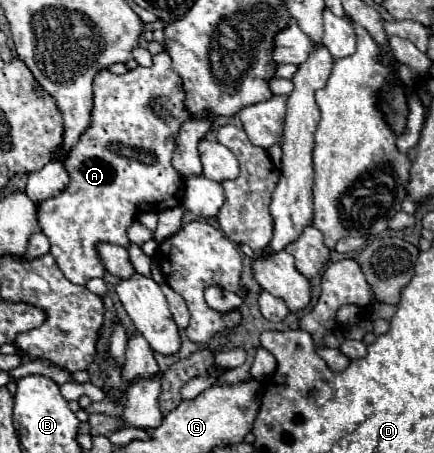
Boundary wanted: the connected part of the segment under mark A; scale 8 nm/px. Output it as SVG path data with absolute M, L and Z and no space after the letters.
M163 51L153 57L151 67L137 67L125 75L115 75L105 69L95 77L93 93L95 105L91 113L91 125L79 137L71 155L63 161L71 183L57 197L41 201L37 207L39 225L51 243L51 255L65 277L77 285L85 285L89 279L103 277L107 273L103 261L99 261L99 243L115 243L127 249L131 245L127 227L133 225L143 211L161 213L163 209L181 205L185 189L185 181L171 165L171 157L179 127L191 115L185 111L183 87L179 75L171 67L169 55Z

